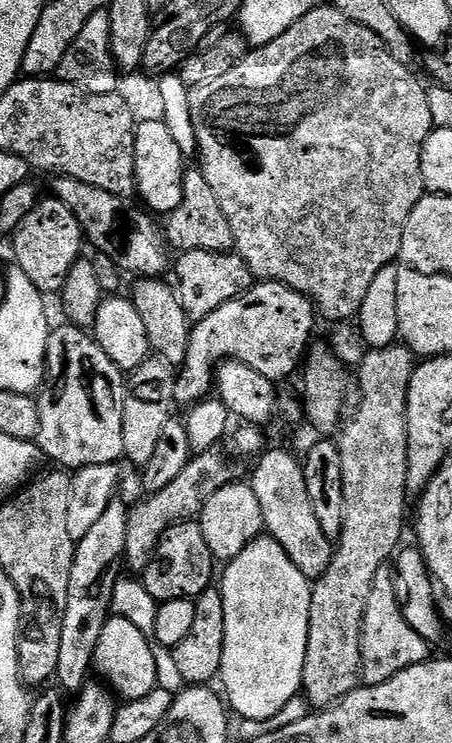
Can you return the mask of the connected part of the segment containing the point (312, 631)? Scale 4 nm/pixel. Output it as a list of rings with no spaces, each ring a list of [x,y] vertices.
[[[397,342],[388,348],[373,348],[365,351],[360,364],[360,377],[354,384],[360,387],[360,401],[356,409],[339,425],[340,465],[342,466],[342,490],[344,491],[344,521],[339,540],[335,541],[330,570],[312,584],[310,598],[310,626],[306,642],[304,663],[303,699],[308,699],[313,709],[331,708],[343,696],[349,696],[361,683],[360,639],[362,618],[366,614],[366,598],[374,586],[378,570],[395,557],[404,536],[404,511],[408,508],[408,391],[410,378],[418,360],[403,343]]]

